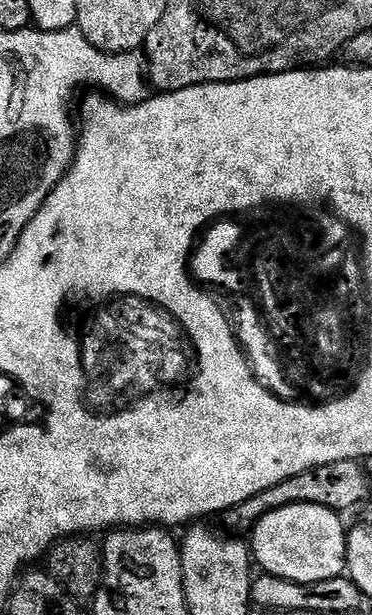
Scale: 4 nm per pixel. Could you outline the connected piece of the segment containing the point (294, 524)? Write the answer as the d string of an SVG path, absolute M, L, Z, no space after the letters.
M287 505L283 509L275 509L267 513L257 522L251 532L251 554L256 566L264 574L283 577L296 583L314 583L327 581L345 575L345 536L346 524L341 524L342 516L338 512L327 509L323 505Z

